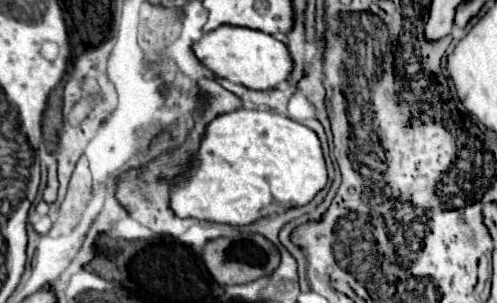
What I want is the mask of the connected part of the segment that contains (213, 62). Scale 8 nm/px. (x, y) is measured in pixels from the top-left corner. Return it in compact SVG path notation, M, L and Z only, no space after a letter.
M220 26L220 30L204 34L198 42L194 42L194 54L218 78L226 78L252 90L276 88L290 76L294 66L290 50L284 42L260 30L244 30L236 26Z

